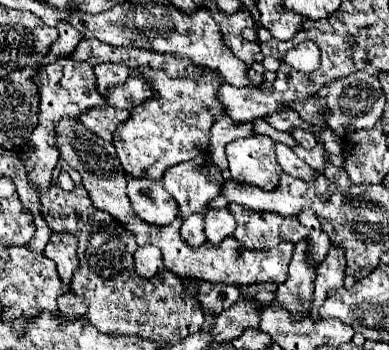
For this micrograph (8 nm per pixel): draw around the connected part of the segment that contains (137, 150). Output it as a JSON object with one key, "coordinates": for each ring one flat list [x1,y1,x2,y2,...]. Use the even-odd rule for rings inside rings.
{"coordinates":[[137,67,137,71,143,75,141,79,145,79,145,83,151,83,151,89,155,91,155,95,131,109,131,119,127,119,127,123,121,123,117,127,117,131,113,135,113,145,117,149,117,157,119,157,125,173,129,173,131,177,161,179,163,171,167,167,193,159,195,155,205,155,209,151,211,125,219,117,227,115,223,111,223,105,219,103,219,99,215,99,219,87,225,81,223,81,223,75,219,75,217,71,211,71,211,75,201,75,201,77,185,75,185,77,175,77,175,79,167,77,165,71,151,71,151,67]]}

